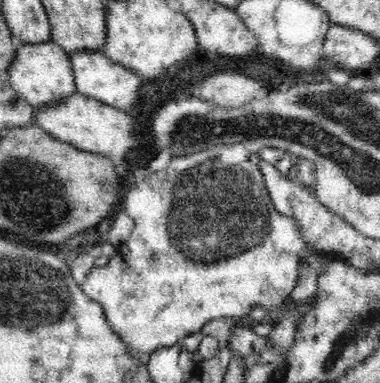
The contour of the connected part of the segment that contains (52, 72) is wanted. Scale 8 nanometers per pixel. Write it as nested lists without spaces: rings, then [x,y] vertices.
[[[50,40],[42,44],[14,43],[14,46],[16,46],[16,56],[12,58],[5,74],[10,86],[17,94],[24,97],[28,104],[40,109],[42,106],[48,106],[56,100],[62,100],[77,93],[72,61],[58,43]]]

